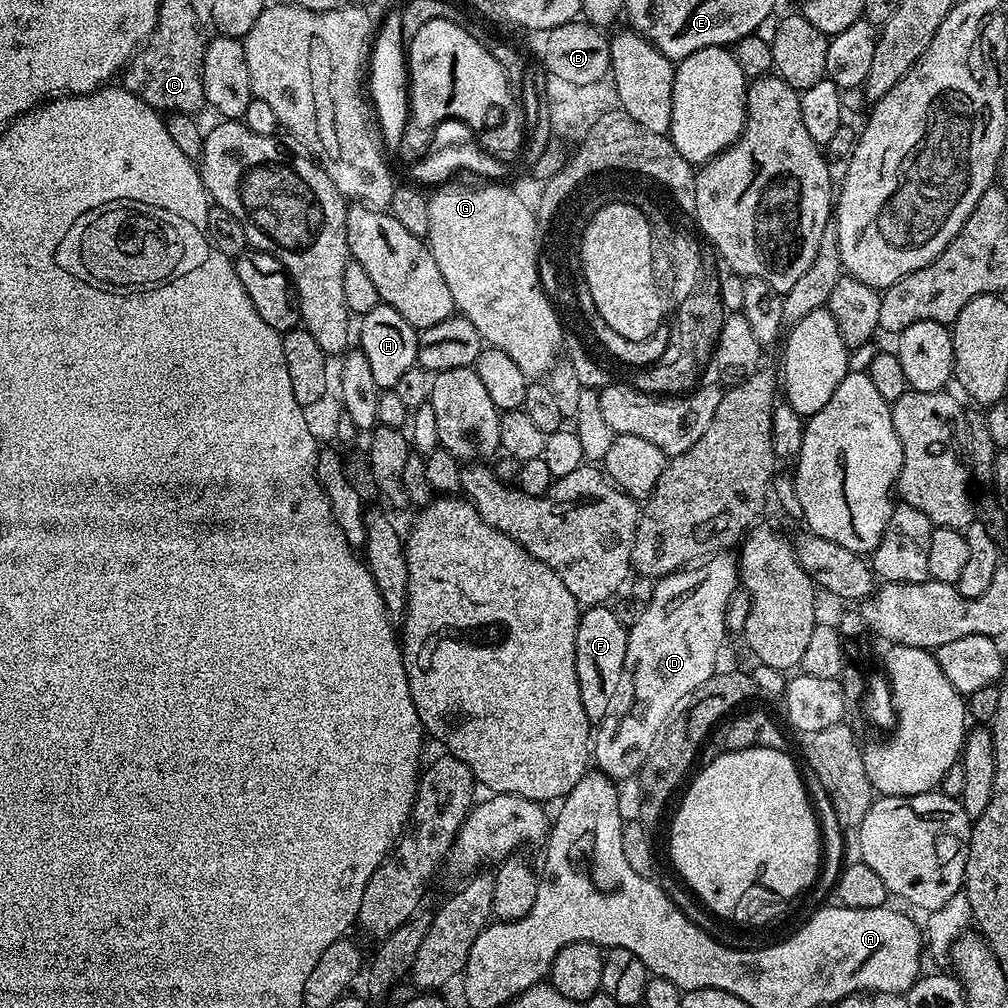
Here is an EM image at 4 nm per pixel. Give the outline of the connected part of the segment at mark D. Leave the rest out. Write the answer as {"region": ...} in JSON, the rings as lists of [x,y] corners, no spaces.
{"region":[[[716,554],[699,566],[659,577],[653,586],[653,596],[639,609],[635,622],[628,628],[624,666],[630,670],[636,701],[620,721],[613,718],[599,721],[590,748],[595,767],[611,780],[623,782],[639,773],[674,706],[717,671],[716,659],[728,632],[728,603],[738,589],[738,560],[735,555],[728,555],[732,554]]]}

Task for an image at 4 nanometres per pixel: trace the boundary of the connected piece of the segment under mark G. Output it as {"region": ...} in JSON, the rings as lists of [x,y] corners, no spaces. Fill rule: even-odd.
{"region":[[[476,178],[472,180],[473,184],[467,184],[460,179],[445,181],[433,191],[436,192],[433,196],[427,197],[429,228],[426,243],[434,254],[434,262],[438,262],[438,270],[442,270],[442,278],[446,278],[455,311],[474,322],[474,330],[478,330],[485,345],[510,354],[522,374],[529,378],[547,377],[558,363],[556,355],[566,332],[556,332],[556,320],[552,320],[556,308],[540,286],[538,228],[525,212],[518,192],[511,187],[508,189],[502,184],[504,182]]]}

